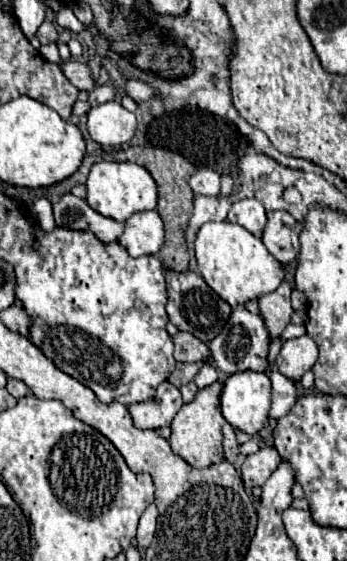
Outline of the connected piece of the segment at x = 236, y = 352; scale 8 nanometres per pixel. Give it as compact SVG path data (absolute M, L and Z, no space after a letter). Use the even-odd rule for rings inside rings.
M235 309L229 317L229 321L225 323L223 331L211 341L211 353L213 353L213 359L215 359L215 365L219 371L223 371L225 375L233 375L233 373L239 373L239 371L269 371L269 359L267 359L267 353L269 353L269 331L263 323L263 317L261 315L253 315L249 313L247 309Z

